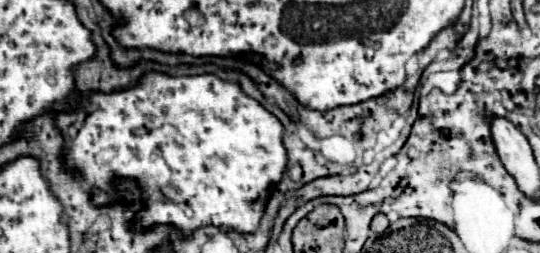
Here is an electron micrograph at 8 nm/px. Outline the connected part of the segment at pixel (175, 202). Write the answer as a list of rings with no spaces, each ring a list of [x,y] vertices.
[[[150,72],[142,84],[130,90],[102,96],[100,92],[88,94],[72,112],[58,114],[56,126],[66,138],[64,158],[68,166],[92,186],[96,204],[116,198],[112,186],[112,178],[116,176],[134,178],[146,190],[146,210],[138,214],[136,230],[152,224],[176,224],[176,228],[190,234],[196,228],[212,224],[244,234],[254,232],[286,166],[282,124],[254,98],[248,98],[240,86],[222,82],[212,74],[166,76]]]

